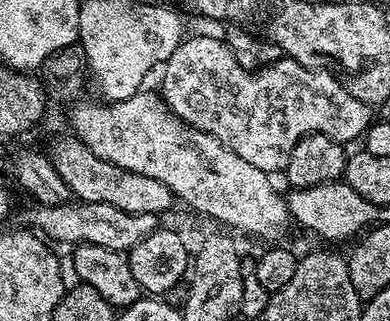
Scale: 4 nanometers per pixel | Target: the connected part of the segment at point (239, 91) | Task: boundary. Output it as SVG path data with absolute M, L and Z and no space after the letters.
M216 36L181 39L176 47L167 53L162 65L163 72L164 102L179 120L218 138L218 142L238 154L238 158L243 158L245 162L250 162L250 166L258 166L258 170L269 174L283 173L287 169L290 154L302 138L322 134L341 142L359 141L374 120L373 109L369 104L358 99L343 83L339 84L331 76L331 71L307 68L296 60L287 58L266 64L256 71L244 69L238 64L231 47L224 45Z

